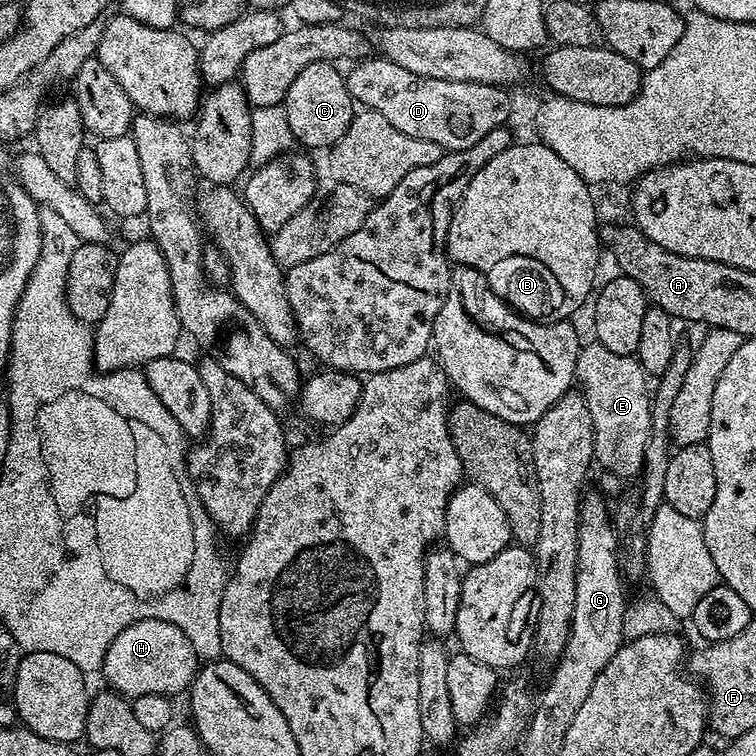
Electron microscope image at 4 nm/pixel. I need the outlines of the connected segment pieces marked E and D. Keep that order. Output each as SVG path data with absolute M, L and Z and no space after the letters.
M598 342L585 343L576 359L579 391L590 406L594 422L595 463L616 476L639 477L644 470L644 457L649 455L648 439L652 436L652 400L648 397L650 377L636 356L614 354Z
M365 58L347 69L346 79L348 92L357 105L367 111L382 114L402 134L411 134L414 138L426 138L430 142L438 142L449 152L457 152L463 148L474 146L474 142L486 138L490 130L498 130L509 123L508 115L512 112L512 100L505 89L498 86L486 86L482 82L446 82L442 78L422 78L422 74L414 74L403 66L383 58Z

